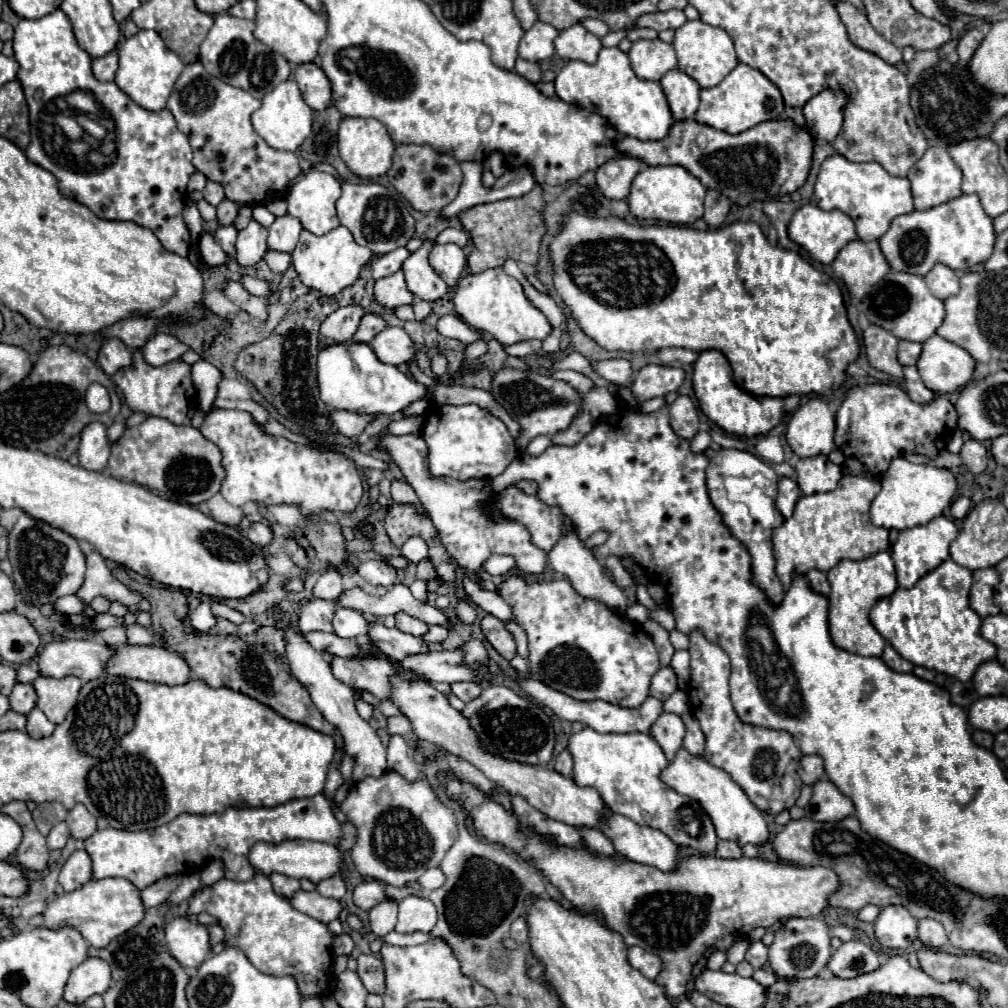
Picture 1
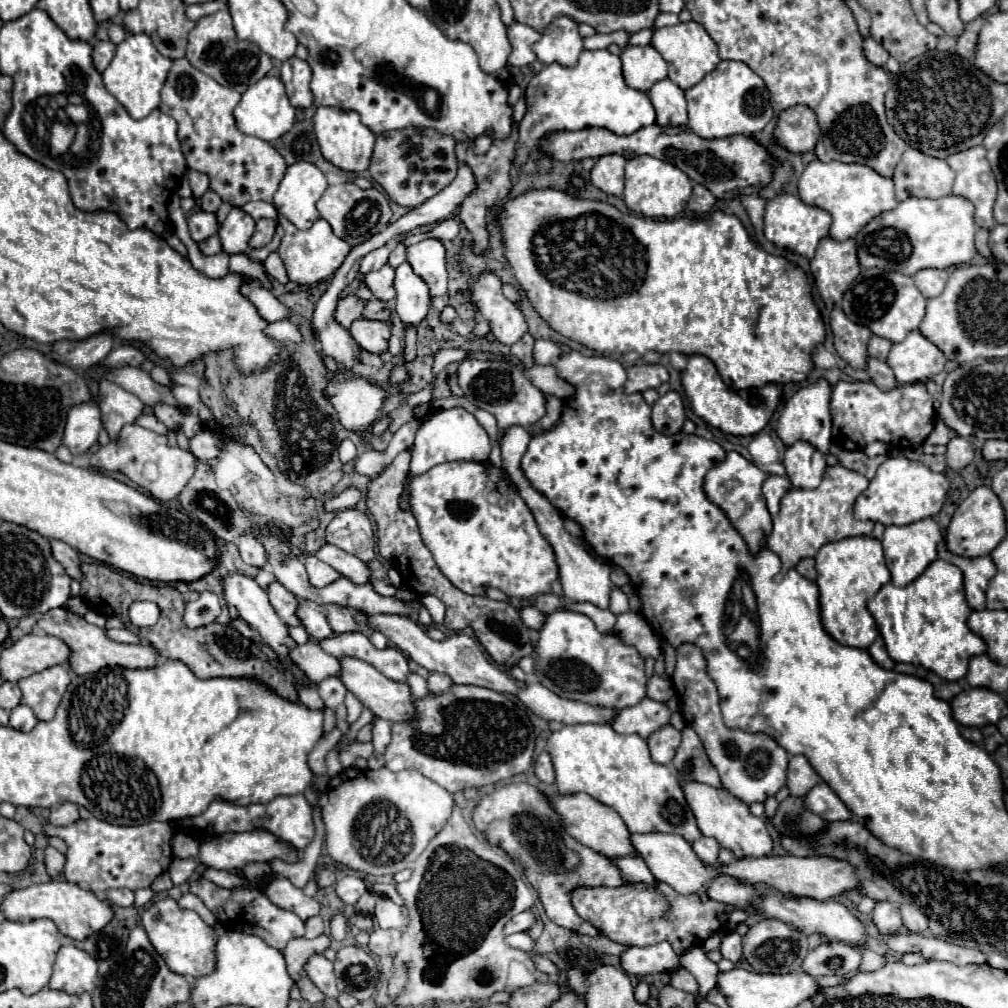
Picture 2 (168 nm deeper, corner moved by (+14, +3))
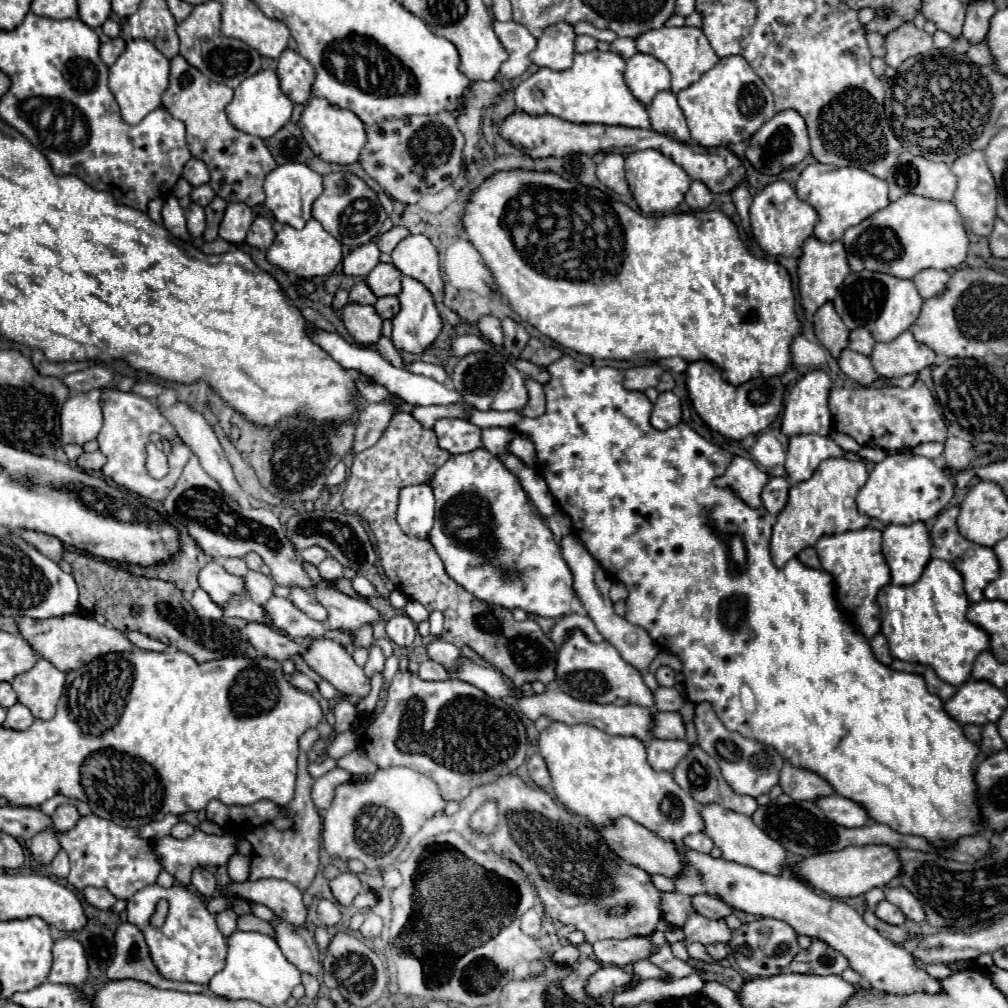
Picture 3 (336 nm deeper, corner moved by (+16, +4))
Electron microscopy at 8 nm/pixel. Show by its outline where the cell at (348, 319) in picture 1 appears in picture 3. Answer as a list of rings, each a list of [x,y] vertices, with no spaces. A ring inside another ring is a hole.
[[[358,282],[354,284],[354,288],[350,290],[350,302],[358,302],[358,304],[374,304],[378,298],[374,296],[374,292],[368,288],[366,282]]]

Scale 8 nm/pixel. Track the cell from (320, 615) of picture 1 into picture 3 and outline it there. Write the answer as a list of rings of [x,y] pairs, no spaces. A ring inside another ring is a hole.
[[[248,570],[248,574],[244,576],[244,582],[246,582],[246,590],[248,590],[250,598],[256,604],[264,604],[264,600],[268,600],[272,596],[272,588],[274,588],[272,578],[268,578],[260,572]]]

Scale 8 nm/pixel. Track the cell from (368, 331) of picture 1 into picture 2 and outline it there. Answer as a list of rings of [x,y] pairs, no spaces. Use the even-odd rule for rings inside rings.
[[[370,299],[364,307],[362,319],[376,319],[376,321],[388,321],[390,317],[390,307],[384,301],[378,299]]]

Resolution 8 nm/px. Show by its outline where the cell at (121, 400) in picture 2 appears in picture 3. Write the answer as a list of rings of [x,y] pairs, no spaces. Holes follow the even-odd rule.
[[[106,388],[104,396],[100,396],[100,406],[102,406],[102,414],[104,414],[104,426],[96,440],[100,444],[100,452],[106,456],[106,464],[104,464],[102,472],[108,478],[112,478],[114,484],[122,486],[124,490],[128,490],[136,496],[142,496],[142,498],[162,502],[168,496],[168,492],[174,488],[178,476],[182,474],[182,468],[192,454],[190,448],[180,440],[174,426],[162,416],[162,412],[146,398],[140,398],[132,392],[118,392],[118,390]],[[152,434],[160,434],[172,446],[172,450],[168,454],[170,470],[162,480],[152,478],[146,470],[146,444]]]

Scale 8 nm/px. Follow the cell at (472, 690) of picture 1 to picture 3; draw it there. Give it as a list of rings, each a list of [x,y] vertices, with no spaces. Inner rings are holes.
[[[424,660],[424,662],[420,664],[418,676],[420,676],[422,680],[448,680],[448,678],[450,678],[448,672],[446,672],[446,668],[444,668],[442,664],[434,662],[434,660]]]

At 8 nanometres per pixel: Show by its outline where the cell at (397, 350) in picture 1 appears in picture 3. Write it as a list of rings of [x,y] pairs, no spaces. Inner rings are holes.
[[[348,302],[342,308],[342,322],[358,344],[374,344],[380,338],[382,318],[376,314],[374,306]]]

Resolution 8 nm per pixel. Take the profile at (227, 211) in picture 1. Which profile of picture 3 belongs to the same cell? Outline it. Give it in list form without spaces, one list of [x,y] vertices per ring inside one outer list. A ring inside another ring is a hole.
[[[202,184],[202,186],[192,188],[190,198],[192,198],[192,202],[196,202],[196,204],[200,204],[200,206],[206,206],[206,204],[214,198],[214,192],[212,192],[210,184]]]

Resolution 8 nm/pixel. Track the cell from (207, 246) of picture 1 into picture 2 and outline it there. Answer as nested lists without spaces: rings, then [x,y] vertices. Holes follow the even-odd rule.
[[[214,235],[214,237],[210,237],[210,239],[202,241],[202,243],[198,243],[198,247],[200,247],[202,255],[218,255],[222,251],[222,245],[220,245],[218,235]]]

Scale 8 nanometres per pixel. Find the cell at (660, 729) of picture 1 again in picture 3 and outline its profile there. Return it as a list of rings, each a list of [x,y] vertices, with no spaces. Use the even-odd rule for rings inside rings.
[[[652,740],[648,744],[648,764],[654,770],[672,772],[676,764],[690,752],[688,742],[684,740]]]

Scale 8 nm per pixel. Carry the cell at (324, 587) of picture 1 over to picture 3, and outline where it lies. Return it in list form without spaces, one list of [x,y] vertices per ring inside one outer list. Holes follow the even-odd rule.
[[[326,556],[326,558],[320,562],[318,570],[320,570],[320,574],[322,574],[324,580],[338,580],[338,578],[344,576],[342,564],[340,564],[336,558],[332,558],[332,556]]]

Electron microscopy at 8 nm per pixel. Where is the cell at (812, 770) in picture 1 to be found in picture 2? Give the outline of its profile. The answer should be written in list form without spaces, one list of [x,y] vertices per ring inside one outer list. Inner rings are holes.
[[[792,755],[788,763],[788,783],[786,787],[790,789],[792,795],[804,797],[808,789],[812,789],[816,783],[820,783],[820,775],[814,773],[810,767],[808,759],[804,755]]]

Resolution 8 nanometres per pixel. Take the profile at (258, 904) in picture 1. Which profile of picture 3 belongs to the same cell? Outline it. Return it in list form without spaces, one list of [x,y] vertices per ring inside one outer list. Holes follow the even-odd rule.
[[[194,868],[192,872],[192,886],[202,894],[202,896],[212,896],[216,892],[216,878],[212,872],[206,868]]]

